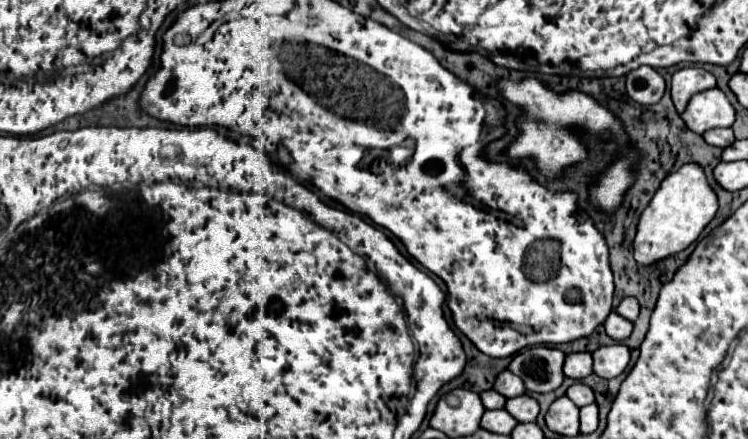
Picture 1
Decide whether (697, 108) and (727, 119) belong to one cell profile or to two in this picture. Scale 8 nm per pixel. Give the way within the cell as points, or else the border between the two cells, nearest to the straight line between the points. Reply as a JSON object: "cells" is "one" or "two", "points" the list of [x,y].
{"cells":"one","points":[[708,116]]}

